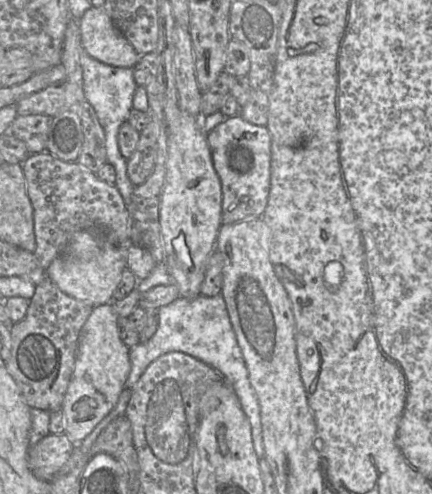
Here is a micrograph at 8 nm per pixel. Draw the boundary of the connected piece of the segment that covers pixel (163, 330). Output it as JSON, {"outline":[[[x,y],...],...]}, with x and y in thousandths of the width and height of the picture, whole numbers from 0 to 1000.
{"outline":[[[514,595],[449,603],[412,601],[398,613],[366,626],[368,654],[359,676],[338,692],[322,692],[299,706],[301,751],[271,818],[185,897],[171,897],[201,919],[234,874],[269,846],[287,840],[301,808],[303,787],[338,745],[370,721],[391,713],[435,717],[495,745],[539,787],[581,858],[586,903],[600,929],[613,925],[606,889],[604,834],[595,798],[576,769],[576,755],[532,648]]]}

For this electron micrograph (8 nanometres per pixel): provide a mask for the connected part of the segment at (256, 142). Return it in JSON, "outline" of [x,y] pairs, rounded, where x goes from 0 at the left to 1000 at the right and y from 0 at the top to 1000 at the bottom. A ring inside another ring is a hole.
{"outline":[[[553,233],[523,237],[479,267],[493,336],[512,368],[514,453],[606,441],[627,374],[627,279],[616,255],[597,255]]]}

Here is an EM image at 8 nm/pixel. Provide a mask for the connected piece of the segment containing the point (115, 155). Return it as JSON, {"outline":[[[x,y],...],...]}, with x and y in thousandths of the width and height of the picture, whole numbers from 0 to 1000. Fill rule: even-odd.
{"outline":[[[188,101],[185,107],[185,130],[192,142],[192,188],[194,202],[204,206],[218,221],[229,249],[238,259],[243,271],[243,296],[245,296],[245,326],[257,332],[269,350],[266,370],[262,372],[275,387],[292,419],[301,411],[303,393],[310,374],[301,368],[294,354],[294,324],[280,314],[271,273],[280,251],[294,245],[301,225],[306,219],[308,194],[319,176],[308,158],[308,138],[292,136],[266,136],[250,130],[234,128],[222,119],[213,117],[197,101]]]}

